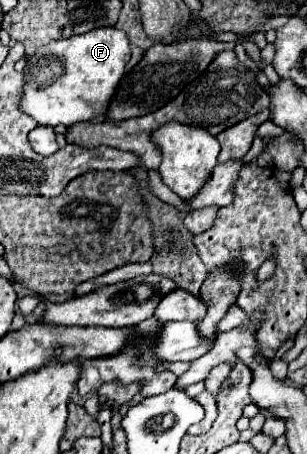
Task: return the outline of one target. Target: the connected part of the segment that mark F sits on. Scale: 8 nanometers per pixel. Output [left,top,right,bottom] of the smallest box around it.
[19,27,130,127]

